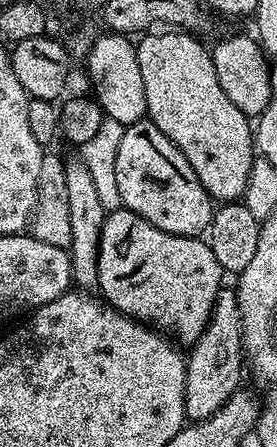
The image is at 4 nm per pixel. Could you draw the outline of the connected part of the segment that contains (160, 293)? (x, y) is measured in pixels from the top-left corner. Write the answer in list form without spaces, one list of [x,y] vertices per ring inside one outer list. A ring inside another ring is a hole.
[[[125,208],[111,210],[107,213],[104,224],[102,225],[102,231],[100,232],[100,252],[98,253],[97,289],[100,291],[101,297],[120,313],[126,314],[130,318],[135,318],[137,322],[147,323],[157,328],[159,331],[165,332],[175,343],[177,343],[179,347],[189,348],[193,346],[194,341],[197,340],[197,338],[204,332],[204,328],[208,324],[208,320],[214,311],[216,296],[224,288],[222,278],[224,278],[224,271],[222,270],[220,264],[216,262],[216,257],[212,254],[212,248],[209,243],[201,237],[189,238],[188,236],[176,236],[175,234],[169,234],[160,228],[156,228],[153,224],[151,224],[151,222],[144,220],[136,212],[132,212],[131,210],[127,210]]]

